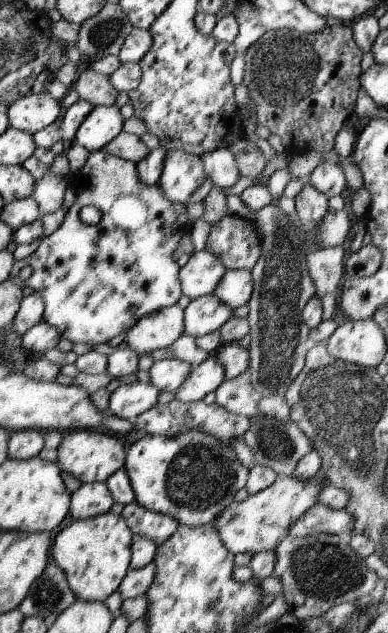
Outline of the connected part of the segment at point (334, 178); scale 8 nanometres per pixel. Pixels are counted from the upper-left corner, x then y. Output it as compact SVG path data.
M325 161L317 166L307 180L328 198L337 197L347 189L346 174L338 162Z

